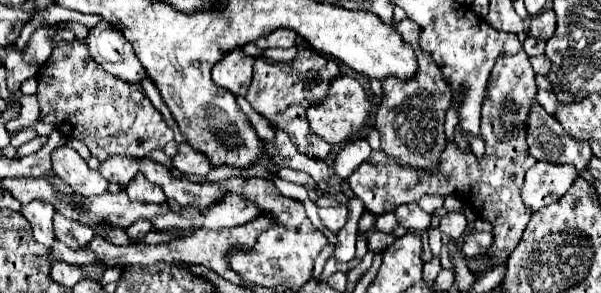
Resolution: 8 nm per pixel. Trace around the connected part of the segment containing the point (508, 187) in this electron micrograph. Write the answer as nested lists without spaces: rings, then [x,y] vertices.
[[[520,50],[512,56],[500,56],[490,74],[486,98],[500,104],[484,104],[482,106],[482,136],[486,140],[486,152],[482,160],[469,157],[471,150],[463,150],[454,140],[446,140],[444,156],[440,156],[440,168],[436,172],[422,172],[418,168],[406,168],[398,160],[392,160],[384,150],[374,150],[368,160],[364,160],[348,178],[352,192],[364,202],[374,214],[384,214],[396,210],[400,204],[418,202],[424,194],[438,196],[460,196],[468,206],[472,206],[474,214],[494,226],[496,246],[491,246],[482,256],[474,258],[478,263],[488,261],[488,269],[500,266],[518,245],[518,240],[532,218],[528,206],[520,200],[520,188],[524,182],[524,174],[536,160],[526,150],[526,130],[524,124],[528,120],[530,102],[536,98],[534,72],[528,62],[528,54]]]

